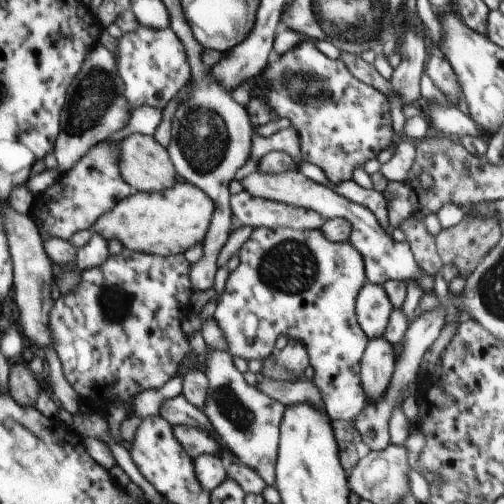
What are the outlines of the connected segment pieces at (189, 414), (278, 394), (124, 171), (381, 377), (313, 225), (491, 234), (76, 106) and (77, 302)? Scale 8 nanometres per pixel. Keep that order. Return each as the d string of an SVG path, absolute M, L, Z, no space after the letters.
M182 394L165 400L158 415L170 425L197 426L197 428L217 436L217 431L207 420L204 412L193 406Z
M301 378L294 381L262 379L255 386L284 407L297 403L309 403L317 408L322 406L322 398L317 387L312 382L303 381Z
M133 133L119 140L118 167L121 178L130 186L132 192L151 192L171 188L178 180L173 161L166 148L161 147L152 135Z
M382 336L368 339L365 353L361 358L361 385L366 395L366 403L377 401L385 394L386 386L394 367L393 346Z
M247 191L230 195L230 211L242 226L295 230L319 229L326 221L324 216L311 209L304 209L277 201L250 195Z
M464 215L461 221L441 229L434 243L443 264L453 263L458 274L467 276L500 237L500 226L493 217Z
M100 43L96 44L87 52L79 74L75 75L65 93L59 115L59 133L53 148L59 175L69 170L94 144L105 141L128 123L132 108L124 97L123 87L114 56Z
M122 248L121 252L117 255L109 254L101 265L81 272L80 280L76 284L76 287L70 293L66 293L54 300L49 316L49 327L54 342L52 349L56 352L60 360L65 380L67 380L71 388L75 390L79 398L91 406L94 411L100 414L107 414L107 406L111 406L111 404L115 404L115 402L122 402L126 409L126 414L132 415L130 404L133 396L148 388L159 388L163 386L163 384L177 372L179 364L181 364L185 358L188 358L189 342L187 342L187 338L185 338L183 332L181 332L181 320L185 318L185 312L189 310L189 298L191 298L191 294L193 293L193 286L189 286L188 274L189 264L187 264L187 259L183 257L183 253L163 257L149 253L141 253L139 251L131 252L129 249Z

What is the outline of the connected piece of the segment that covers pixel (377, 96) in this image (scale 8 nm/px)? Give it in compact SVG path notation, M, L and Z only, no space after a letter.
M303 39L287 52L280 54L277 60L266 65L256 78L256 89L249 91L249 96L255 98L256 93L262 93L278 118L289 120L290 126L297 132L302 162L320 168L334 185L349 180L353 168L364 166L371 158L377 158L377 154L385 150L393 140L390 104L385 108L385 96L378 89L357 80L340 58L329 59L319 52L309 39Z

